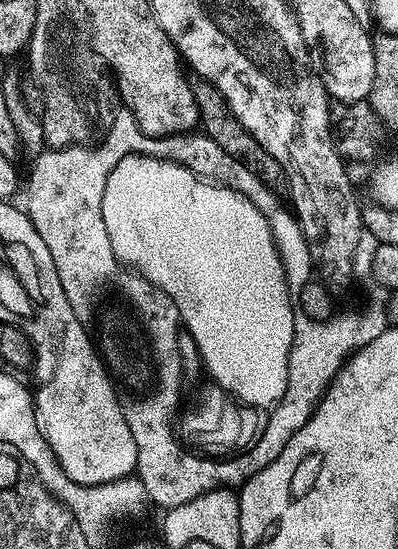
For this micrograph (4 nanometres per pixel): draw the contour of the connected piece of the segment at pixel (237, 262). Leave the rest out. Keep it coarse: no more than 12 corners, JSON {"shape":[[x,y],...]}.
{"shape":[[189,169],[108,173],[114,255],[213,382],[281,404],[295,300],[250,211],[186,211]]}

